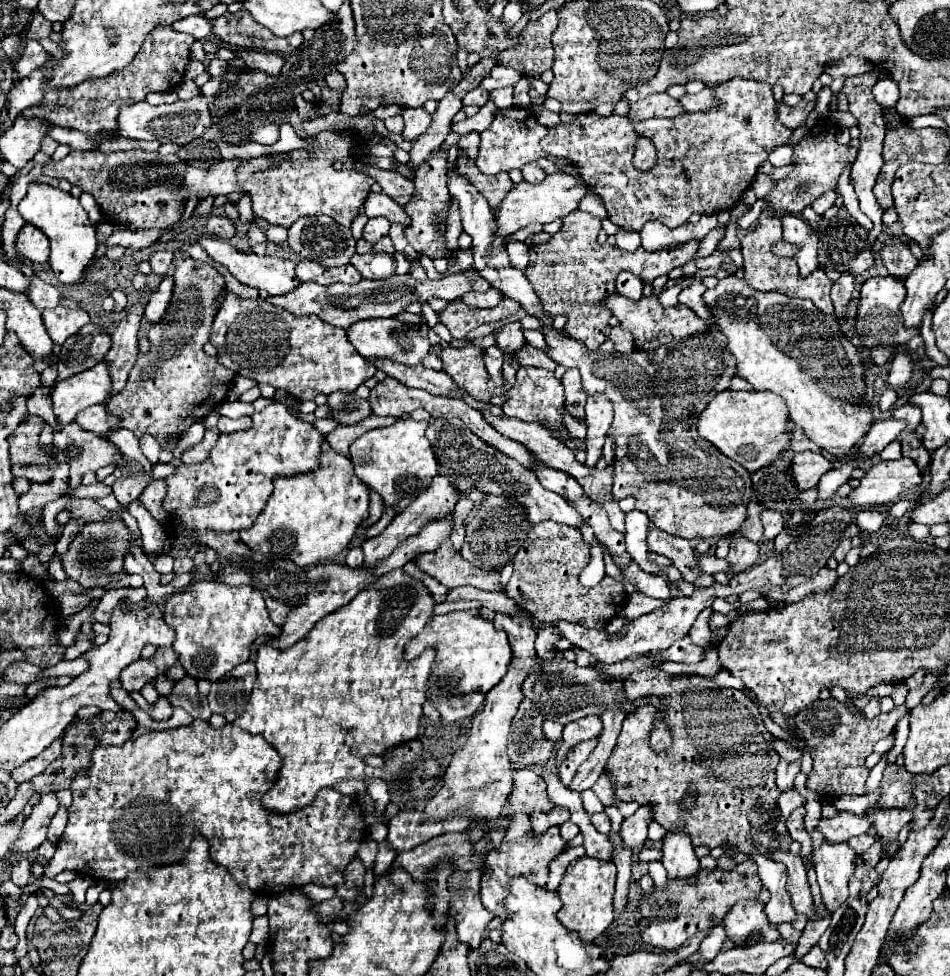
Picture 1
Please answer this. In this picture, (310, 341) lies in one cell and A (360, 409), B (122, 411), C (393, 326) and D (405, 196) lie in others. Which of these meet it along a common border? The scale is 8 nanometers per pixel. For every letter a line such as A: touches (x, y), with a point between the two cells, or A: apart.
A: touches (341, 390)
B: touches (226, 367)
C: touches (354, 347)
D: apart

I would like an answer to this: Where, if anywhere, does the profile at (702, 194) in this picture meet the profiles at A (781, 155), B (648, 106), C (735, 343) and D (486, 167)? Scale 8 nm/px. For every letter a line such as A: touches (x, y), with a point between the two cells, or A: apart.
A: touches (774, 148)
B: touches (655, 117)
C: apart
D: touches (541, 140)

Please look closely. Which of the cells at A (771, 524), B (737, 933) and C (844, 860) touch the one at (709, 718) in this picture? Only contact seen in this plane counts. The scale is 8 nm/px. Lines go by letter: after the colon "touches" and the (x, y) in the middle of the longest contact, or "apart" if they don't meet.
A: apart
B: touches (767, 918)
C: apart

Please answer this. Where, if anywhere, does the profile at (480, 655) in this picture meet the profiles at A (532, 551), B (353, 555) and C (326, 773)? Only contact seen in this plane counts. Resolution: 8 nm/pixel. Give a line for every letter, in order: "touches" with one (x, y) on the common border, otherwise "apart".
A: apart
B: apart
C: touches (421, 653)

